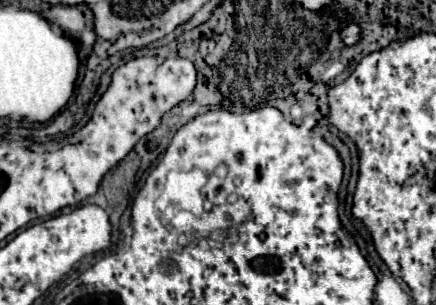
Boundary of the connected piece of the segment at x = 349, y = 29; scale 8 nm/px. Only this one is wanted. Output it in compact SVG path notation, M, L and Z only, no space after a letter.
M346 24L344 30L342 30L342 36L344 36L344 42L348 46L356 44L360 40L360 26L358 24Z

